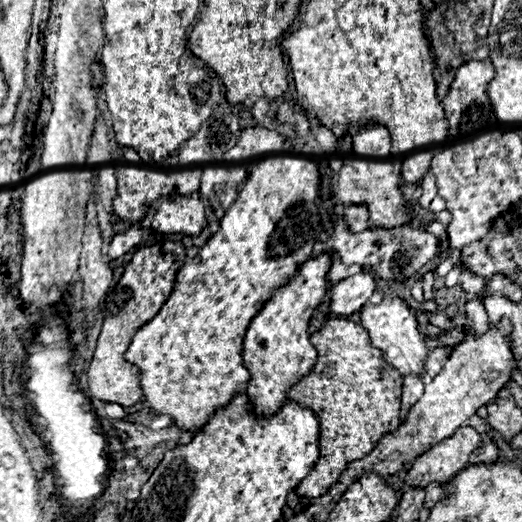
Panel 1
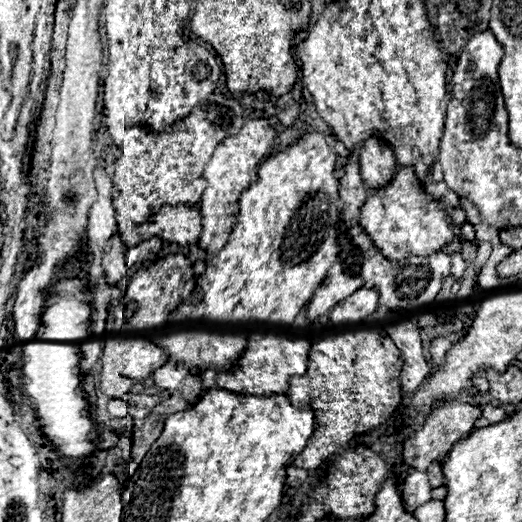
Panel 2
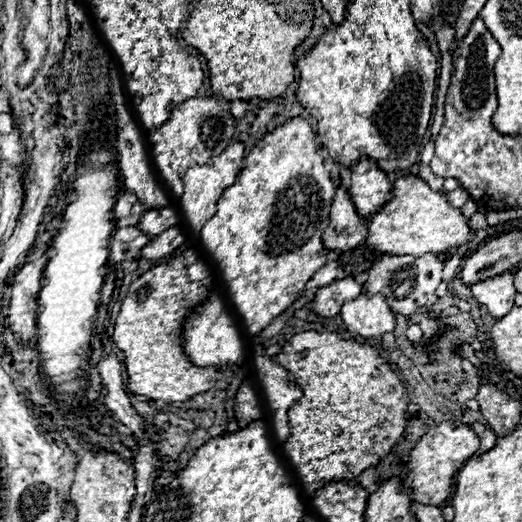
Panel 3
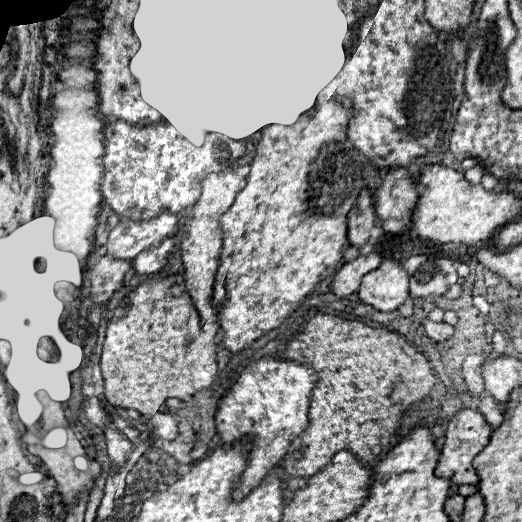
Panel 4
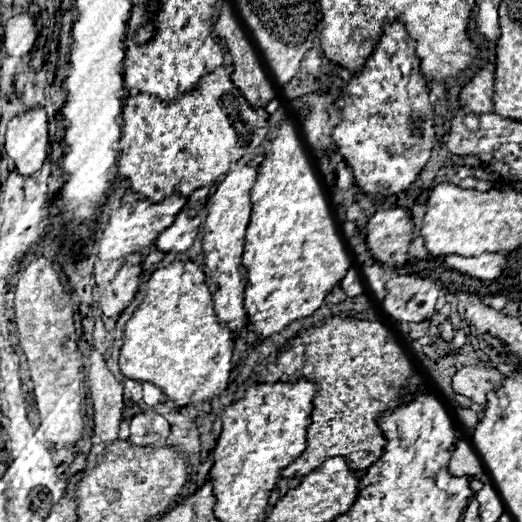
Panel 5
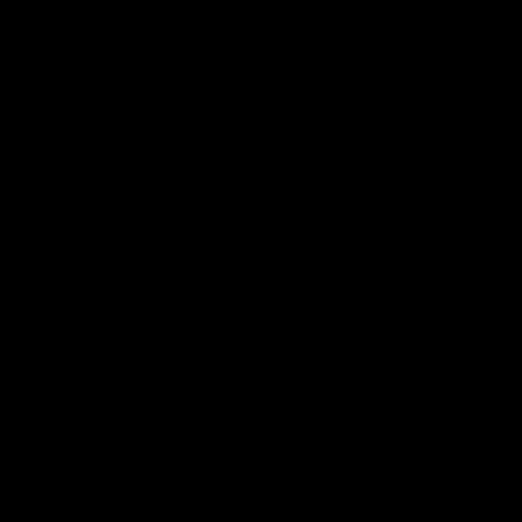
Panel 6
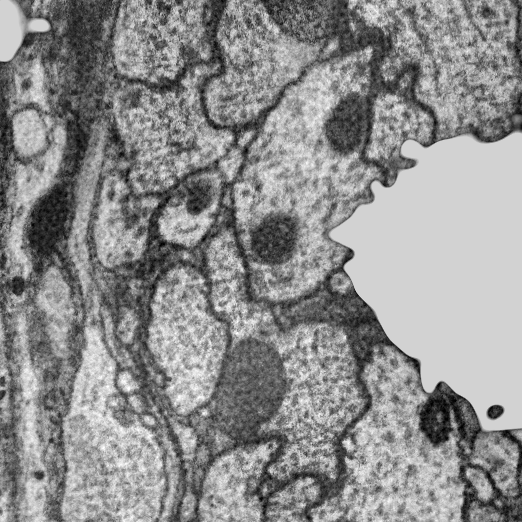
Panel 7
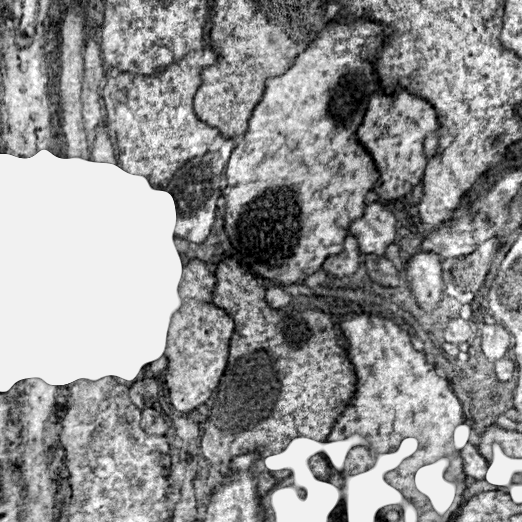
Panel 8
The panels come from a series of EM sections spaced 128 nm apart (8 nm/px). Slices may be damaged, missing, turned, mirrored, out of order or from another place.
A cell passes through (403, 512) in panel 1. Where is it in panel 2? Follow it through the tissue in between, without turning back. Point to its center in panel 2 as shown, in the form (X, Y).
(415, 490)

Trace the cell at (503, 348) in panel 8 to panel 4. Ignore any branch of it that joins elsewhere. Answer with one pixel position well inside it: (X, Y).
(503, 375)

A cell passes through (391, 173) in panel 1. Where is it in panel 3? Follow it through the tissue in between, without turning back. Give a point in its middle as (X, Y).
(416, 222)

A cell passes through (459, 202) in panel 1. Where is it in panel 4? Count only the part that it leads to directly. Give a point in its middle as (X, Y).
(515, 146)

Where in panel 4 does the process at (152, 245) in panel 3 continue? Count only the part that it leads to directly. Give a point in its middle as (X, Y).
(153, 260)

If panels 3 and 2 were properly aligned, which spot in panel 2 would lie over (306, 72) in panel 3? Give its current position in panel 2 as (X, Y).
(316, 72)

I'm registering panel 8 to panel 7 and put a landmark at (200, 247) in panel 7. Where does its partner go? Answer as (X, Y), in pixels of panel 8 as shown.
(193, 245)

